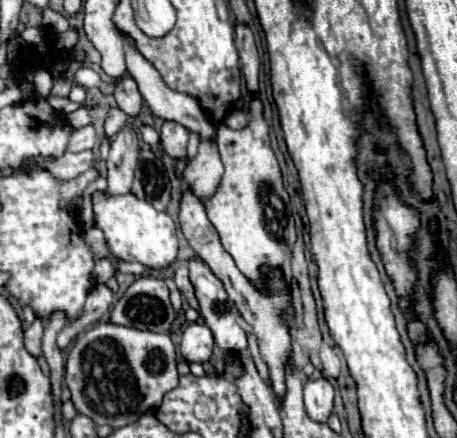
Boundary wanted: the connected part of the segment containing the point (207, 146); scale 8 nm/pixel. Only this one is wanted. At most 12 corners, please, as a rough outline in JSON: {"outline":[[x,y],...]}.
{"outline":[[202,140],[184,170],[192,192],[208,200],[224,174],[214,140]]}

